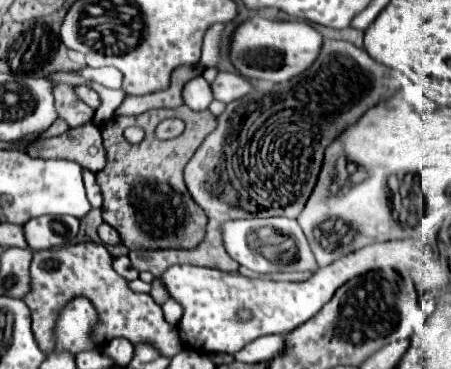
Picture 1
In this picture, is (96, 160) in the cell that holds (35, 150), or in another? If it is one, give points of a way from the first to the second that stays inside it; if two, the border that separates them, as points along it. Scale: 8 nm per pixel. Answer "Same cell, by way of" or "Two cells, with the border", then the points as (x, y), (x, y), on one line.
Same cell, by way of (65, 147)

